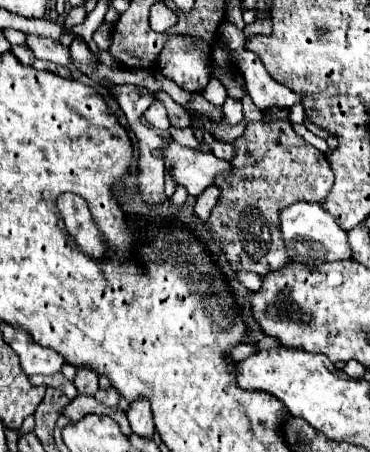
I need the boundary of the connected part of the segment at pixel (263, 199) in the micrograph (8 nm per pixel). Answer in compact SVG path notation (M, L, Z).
M252 121L244 135L234 141L236 155L232 159L234 171L230 175L218 175L216 185L222 189L222 195L212 209L208 225L216 233L216 241L224 249L228 261L234 265L236 271L256 271L266 275L270 271L284 269L290 263L290 255L286 251L284 239L280 237L280 211L294 205L302 199L326 199L332 185L334 173L330 169L328 157L318 151L314 145L304 141L296 135L290 123L286 121Z

